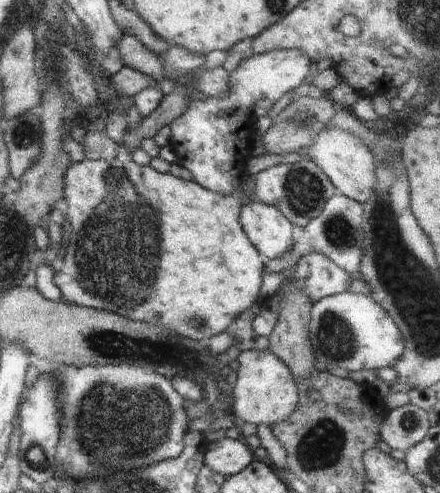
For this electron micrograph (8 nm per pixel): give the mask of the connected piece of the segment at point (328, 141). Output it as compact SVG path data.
M328 126L316 139L314 145L309 148L309 156L322 172L330 179L330 182L338 189L338 193L346 195L358 203L366 203L376 187L377 161L374 155L360 137L354 133L348 133L344 129Z

